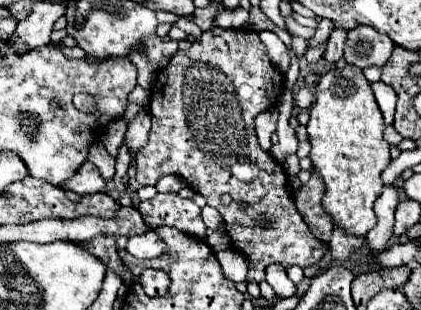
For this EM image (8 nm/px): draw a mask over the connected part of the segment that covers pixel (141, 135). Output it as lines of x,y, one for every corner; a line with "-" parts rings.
142,108
142,110
134,116
134,120
128,124
126,146
136,152
138,148
142,148
142,144
146,144
148,132
150,132
150,112
148,112
146,108

